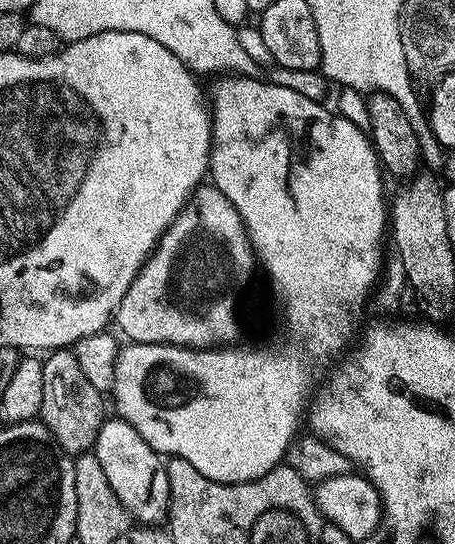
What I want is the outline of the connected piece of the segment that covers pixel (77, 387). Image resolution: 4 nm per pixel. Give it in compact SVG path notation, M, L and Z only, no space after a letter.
M72 348L55 349L49 358L41 361L43 367L43 403L39 420L51 431L51 435L70 455L80 455L92 450L97 442L99 427L107 420L105 413L106 398L87 380L75 359Z

